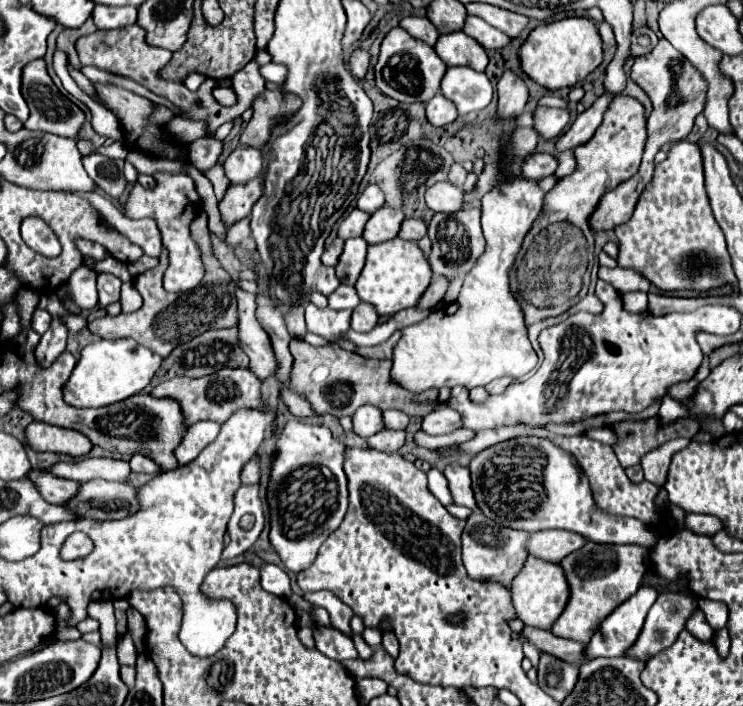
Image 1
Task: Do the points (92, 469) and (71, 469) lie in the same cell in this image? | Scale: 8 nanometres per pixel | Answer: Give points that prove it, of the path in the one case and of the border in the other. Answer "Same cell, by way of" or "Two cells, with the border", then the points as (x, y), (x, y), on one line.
Same cell, by way of (82, 472)

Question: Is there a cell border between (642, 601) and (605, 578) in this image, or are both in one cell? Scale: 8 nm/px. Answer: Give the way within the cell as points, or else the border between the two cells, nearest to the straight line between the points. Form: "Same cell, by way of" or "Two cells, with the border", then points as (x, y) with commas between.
Two cells, with the border (585, 645), (594, 636), (594, 631), (599, 628), (600, 623), (617, 606), (626, 602), (631, 596), (634, 596), (643, 583)

